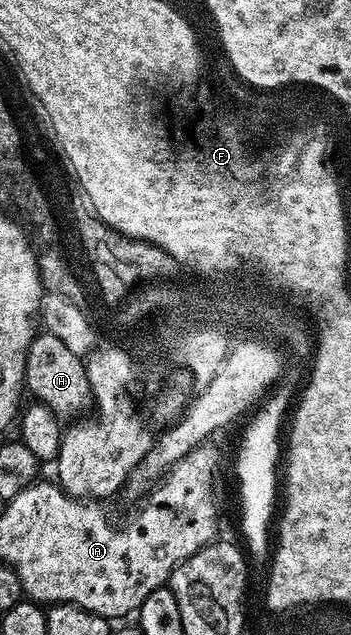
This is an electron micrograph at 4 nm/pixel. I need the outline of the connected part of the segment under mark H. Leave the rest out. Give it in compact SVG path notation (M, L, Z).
M46 331L36 332L31 339L31 346L25 359L25 375L23 376L25 389L38 404L49 407L60 419L75 419L92 400L91 384L87 378L87 367L84 358L78 353L69 351L57 335Z

